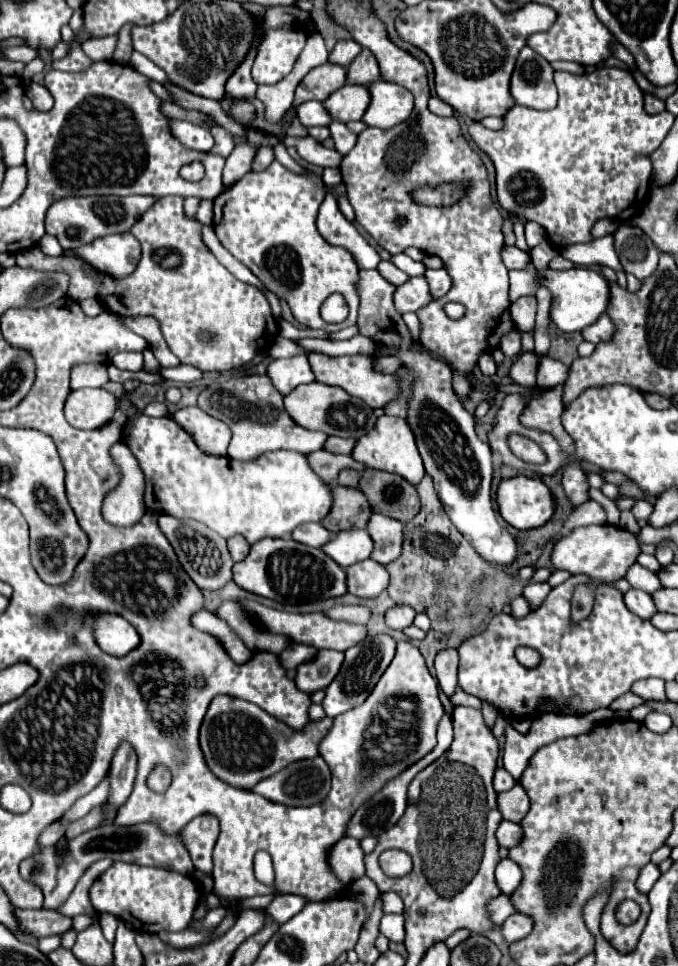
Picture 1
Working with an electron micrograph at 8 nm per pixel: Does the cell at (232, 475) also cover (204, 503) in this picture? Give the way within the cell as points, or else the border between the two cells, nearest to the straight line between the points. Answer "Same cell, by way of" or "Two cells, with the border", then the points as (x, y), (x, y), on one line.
Same cell, by way of (221, 493)

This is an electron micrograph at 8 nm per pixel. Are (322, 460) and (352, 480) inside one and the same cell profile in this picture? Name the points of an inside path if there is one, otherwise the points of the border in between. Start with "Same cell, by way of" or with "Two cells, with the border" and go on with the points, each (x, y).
Two cells, with the border (337, 483), (339, 473), (342, 470), (352, 469), (357, 470), (361, 473)

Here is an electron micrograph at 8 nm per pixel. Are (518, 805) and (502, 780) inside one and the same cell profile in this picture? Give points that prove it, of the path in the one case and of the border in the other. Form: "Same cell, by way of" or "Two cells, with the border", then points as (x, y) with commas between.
Two cells, with the border (497, 793), (507, 792), (508, 790), (511, 790), (518, 782)

